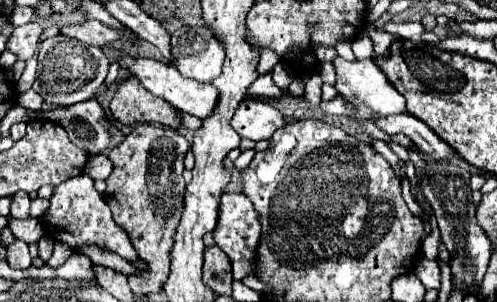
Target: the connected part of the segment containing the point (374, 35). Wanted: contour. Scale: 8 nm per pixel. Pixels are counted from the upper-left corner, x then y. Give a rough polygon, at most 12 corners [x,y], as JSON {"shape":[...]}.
{"shape":[[372,23],[364,31],[374,43],[374,57],[386,55],[392,35],[378,31]]}

